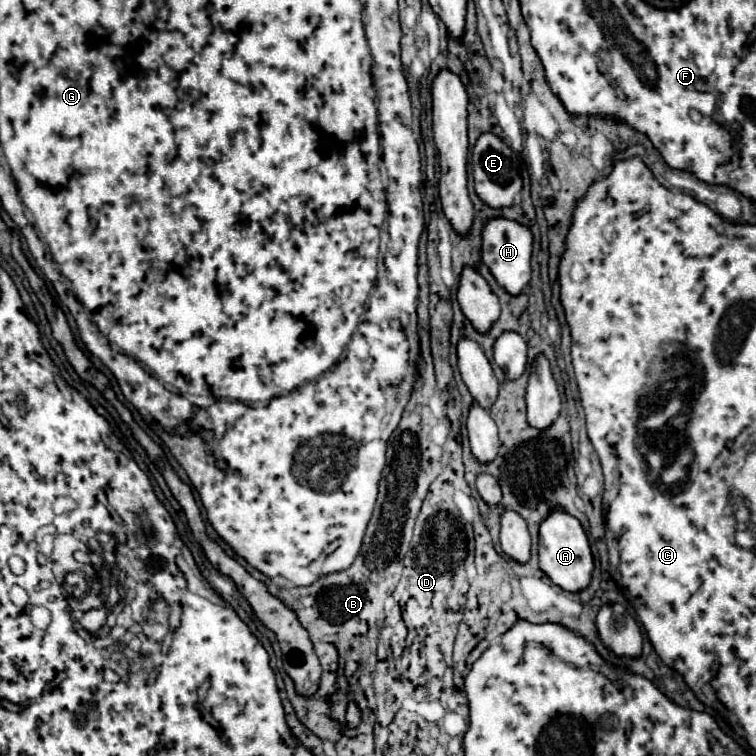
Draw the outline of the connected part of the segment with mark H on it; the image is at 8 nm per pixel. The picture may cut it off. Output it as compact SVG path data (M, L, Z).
M489 219L483 229L483 263L491 269L497 283L511 295L519 295L531 279L531 231L509 219Z

